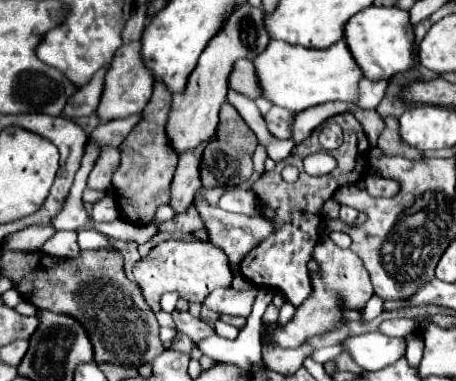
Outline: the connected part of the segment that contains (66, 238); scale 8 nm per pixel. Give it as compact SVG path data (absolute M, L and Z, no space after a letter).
M55 232L55 236L43 244L43 252L57 258L77 258L81 254L77 232Z

